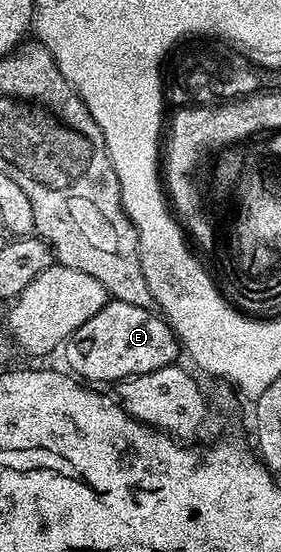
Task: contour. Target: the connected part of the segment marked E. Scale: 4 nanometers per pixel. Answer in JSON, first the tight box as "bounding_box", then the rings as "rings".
{"bounding_box":[63,300,179,384],"rings":[[[116,300],[108,301],[103,309],[95,312],[95,316],[80,326],[63,347],[64,365],[78,379],[89,384],[117,384],[137,374],[155,372],[164,366],[174,365],[178,361],[177,350],[179,354],[177,335],[160,313]]]}

